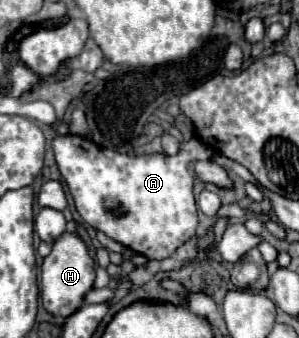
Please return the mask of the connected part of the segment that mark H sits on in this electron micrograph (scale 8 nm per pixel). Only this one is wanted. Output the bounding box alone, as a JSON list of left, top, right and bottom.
[41,232,95,318]

